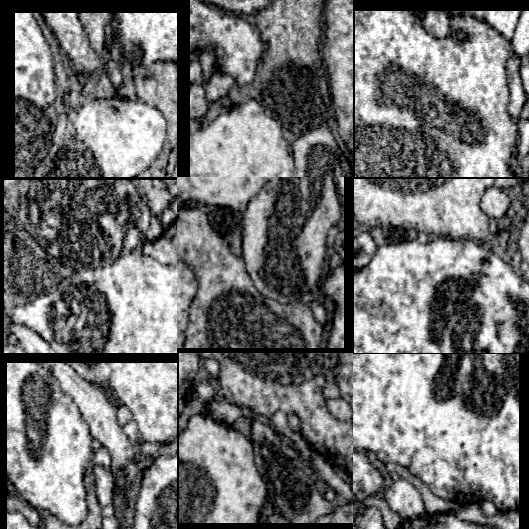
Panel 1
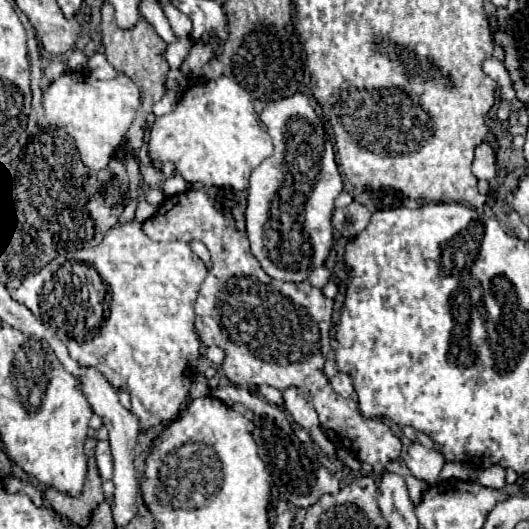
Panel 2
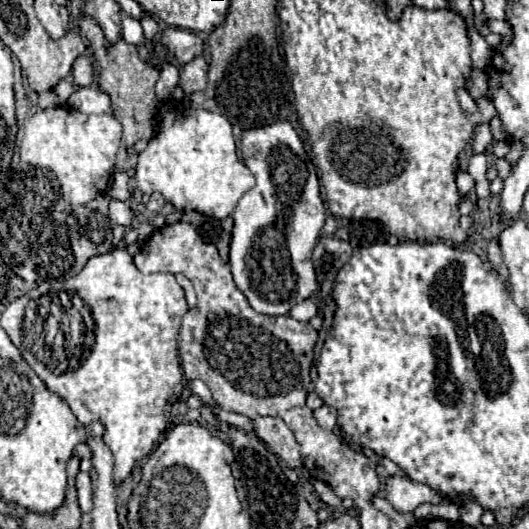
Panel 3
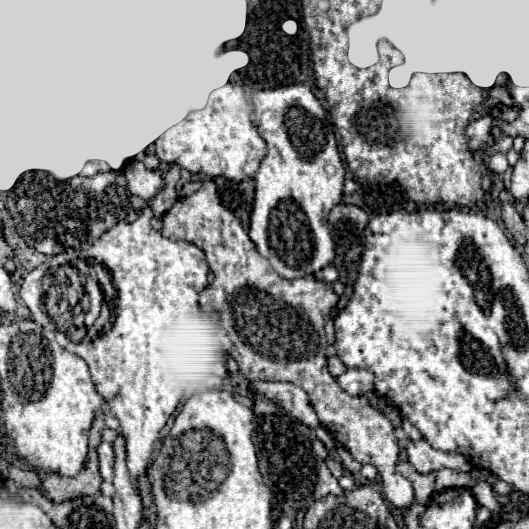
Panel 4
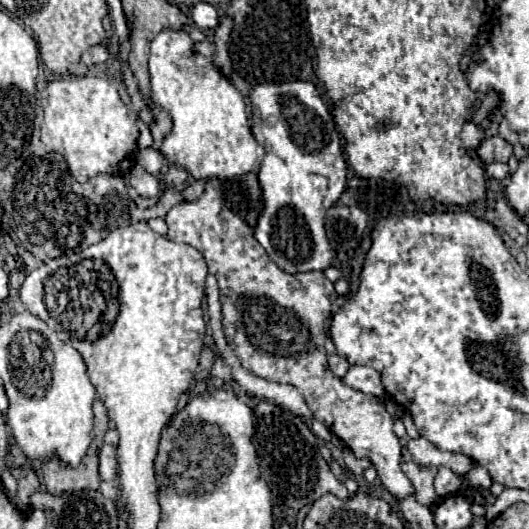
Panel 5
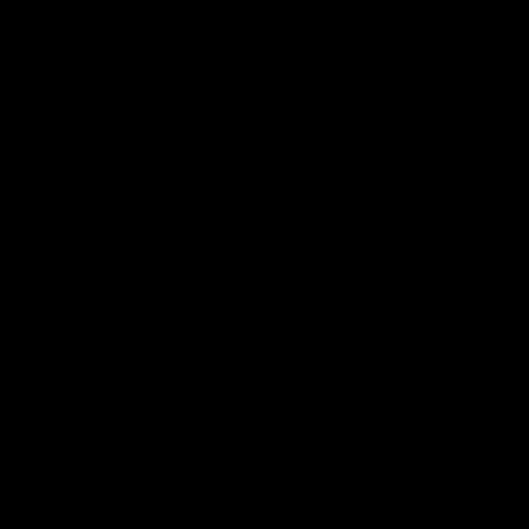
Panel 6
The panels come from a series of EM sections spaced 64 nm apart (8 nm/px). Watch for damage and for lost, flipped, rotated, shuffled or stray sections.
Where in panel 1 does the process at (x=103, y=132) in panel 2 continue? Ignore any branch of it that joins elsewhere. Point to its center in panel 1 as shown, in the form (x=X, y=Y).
(x=126, y=137)

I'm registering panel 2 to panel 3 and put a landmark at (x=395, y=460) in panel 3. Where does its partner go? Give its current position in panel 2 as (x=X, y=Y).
(x=415, y=425)

